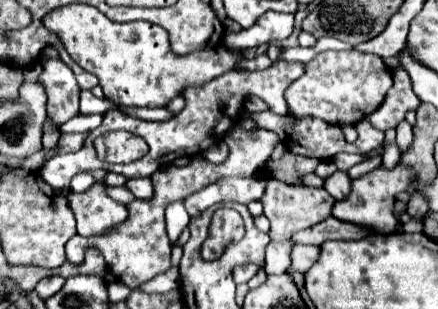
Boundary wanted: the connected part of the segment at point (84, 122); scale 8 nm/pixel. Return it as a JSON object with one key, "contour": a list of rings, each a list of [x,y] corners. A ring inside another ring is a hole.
{"contour":[[[76,115],[74,119],[70,119],[68,121],[68,125],[64,123],[62,125],[62,131],[64,133],[76,133],[76,131],[80,131],[80,133],[90,133],[90,131],[94,131],[98,125],[102,123],[102,115]]]}

